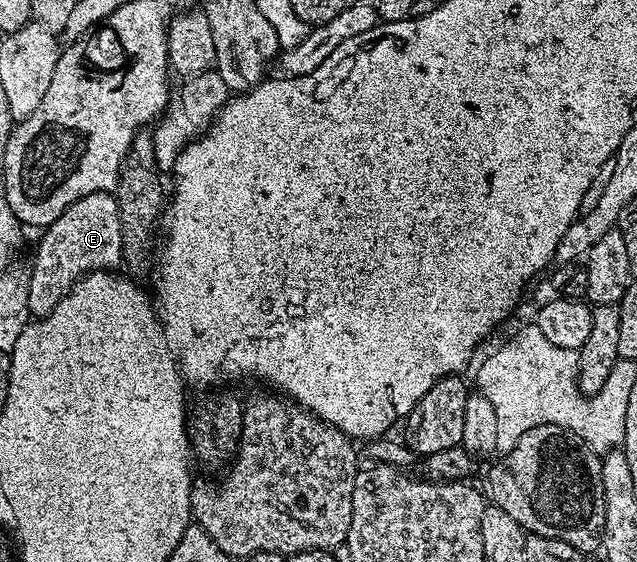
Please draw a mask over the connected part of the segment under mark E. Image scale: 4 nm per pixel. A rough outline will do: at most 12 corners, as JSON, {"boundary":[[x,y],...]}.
{"boundary":[[114,193],[78,198],[42,231],[27,313],[43,318],[123,261]]}

